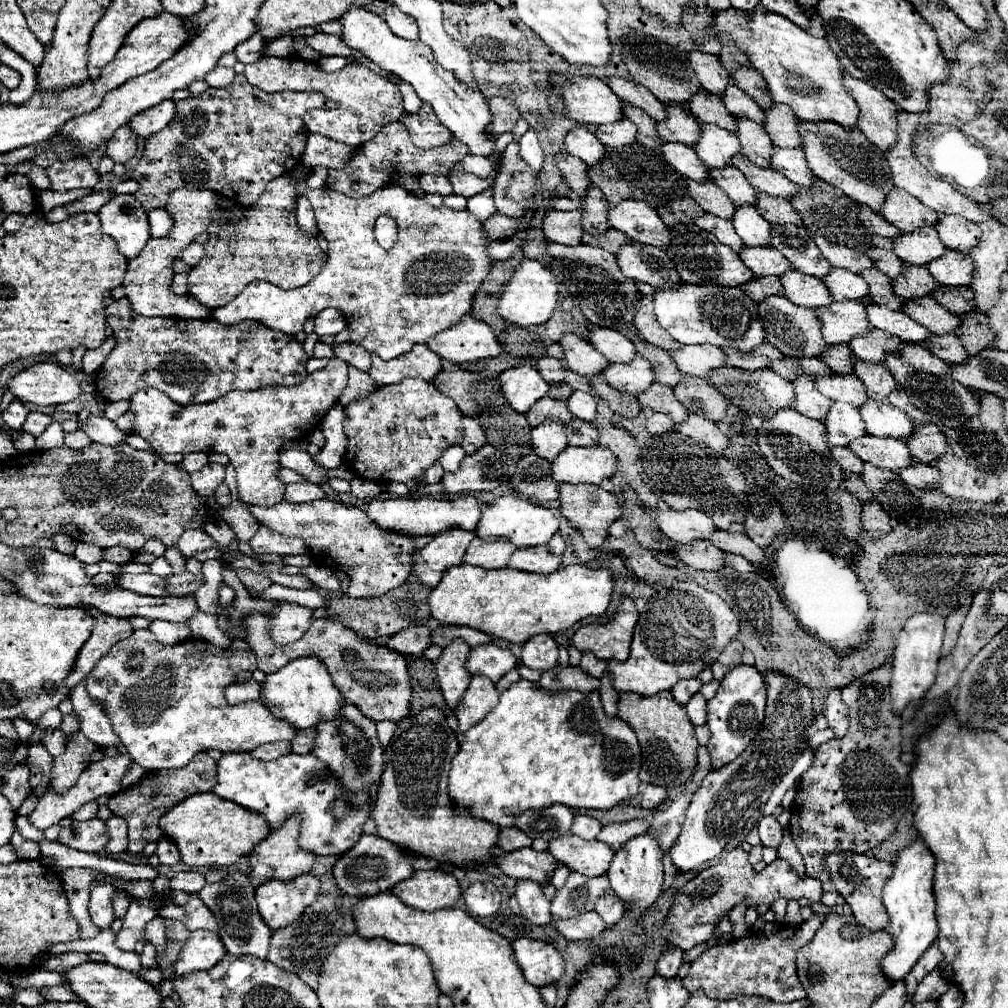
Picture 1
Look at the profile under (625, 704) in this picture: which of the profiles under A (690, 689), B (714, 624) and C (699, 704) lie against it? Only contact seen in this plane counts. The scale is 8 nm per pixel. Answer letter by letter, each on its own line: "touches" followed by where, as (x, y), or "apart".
A: touches (675, 700)
B: touches (643, 696)
C: touches (687, 716)

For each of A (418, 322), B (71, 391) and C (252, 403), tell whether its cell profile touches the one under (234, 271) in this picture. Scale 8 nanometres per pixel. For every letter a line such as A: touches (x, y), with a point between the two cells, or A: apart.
A: touches (275, 284)
B: apart
C: apart

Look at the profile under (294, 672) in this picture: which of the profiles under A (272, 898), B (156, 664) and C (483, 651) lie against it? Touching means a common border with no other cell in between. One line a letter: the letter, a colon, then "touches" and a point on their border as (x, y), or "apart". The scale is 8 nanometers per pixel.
A: apart
B: touches (275, 716)
C: apart

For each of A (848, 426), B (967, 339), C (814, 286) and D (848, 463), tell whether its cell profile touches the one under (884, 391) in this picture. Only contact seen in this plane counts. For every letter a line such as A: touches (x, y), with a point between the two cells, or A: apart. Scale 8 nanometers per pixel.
A: apart
B: apart
C: apart
D: apart

